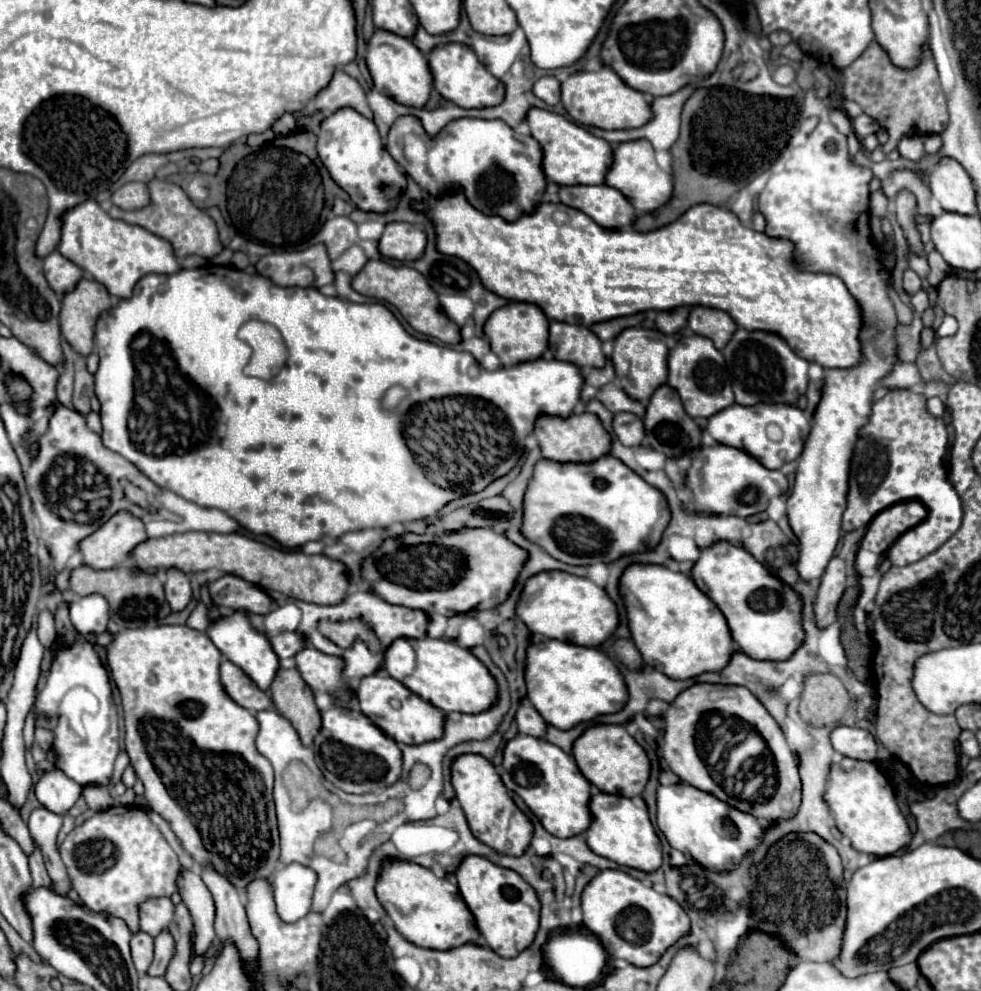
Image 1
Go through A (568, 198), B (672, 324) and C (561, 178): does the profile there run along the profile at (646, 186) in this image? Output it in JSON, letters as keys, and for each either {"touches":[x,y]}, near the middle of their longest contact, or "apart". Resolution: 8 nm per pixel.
{"A":{"touches":[622,194]},"B":"apart","C":{"touches":[609,165]}}

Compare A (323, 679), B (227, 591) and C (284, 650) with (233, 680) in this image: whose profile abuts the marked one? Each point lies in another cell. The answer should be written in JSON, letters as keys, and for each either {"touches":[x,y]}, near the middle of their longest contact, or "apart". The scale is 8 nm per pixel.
{"A":"apart","B":"apart","C":"apart"}

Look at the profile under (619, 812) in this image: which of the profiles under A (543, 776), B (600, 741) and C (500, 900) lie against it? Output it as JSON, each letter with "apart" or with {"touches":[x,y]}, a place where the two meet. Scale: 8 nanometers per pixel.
{"A":{"touches":[590,811]},"B":{"touches":[617,794]},"C":"apart"}

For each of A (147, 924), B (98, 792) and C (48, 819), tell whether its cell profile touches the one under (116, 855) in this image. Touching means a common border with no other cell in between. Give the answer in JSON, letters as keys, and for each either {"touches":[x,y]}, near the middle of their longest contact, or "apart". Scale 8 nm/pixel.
{"A":{"touches":[142,902]},"B":{"touches":[103,810]},"C":{"touches":[66,868]}}

